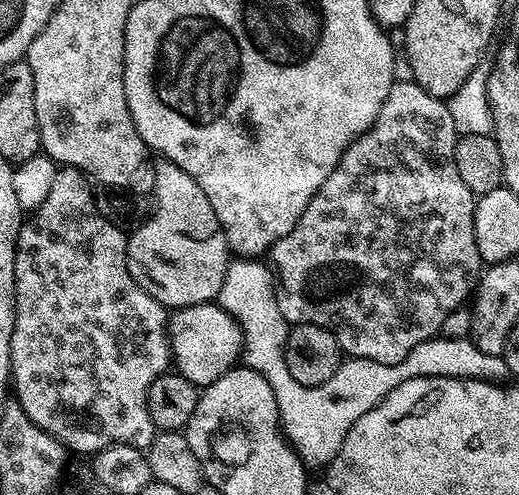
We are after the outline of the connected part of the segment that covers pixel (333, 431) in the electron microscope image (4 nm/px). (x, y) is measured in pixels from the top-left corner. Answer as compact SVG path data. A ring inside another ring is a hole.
M260 259L229 260L226 279L222 279L218 304L240 324L244 332L244 352L242 361L247 368L258 371L270 383L274 399L278 403L280 428L288 439L289 445L305 466L312 471L327 467L338 455L350 427L366 415L394 387L406 383L406 379L419 377L458 377L473 381L492 381L502 373L501 358L486 355L468 337L454 338L437 335L428 341L418 343L402 363L387 365L374 363L370 359L354 357L341 360L338 371L318 387L300 385L286 371L284 358L284 339L288 336L289 322L285 321L278 307L274 273Z

